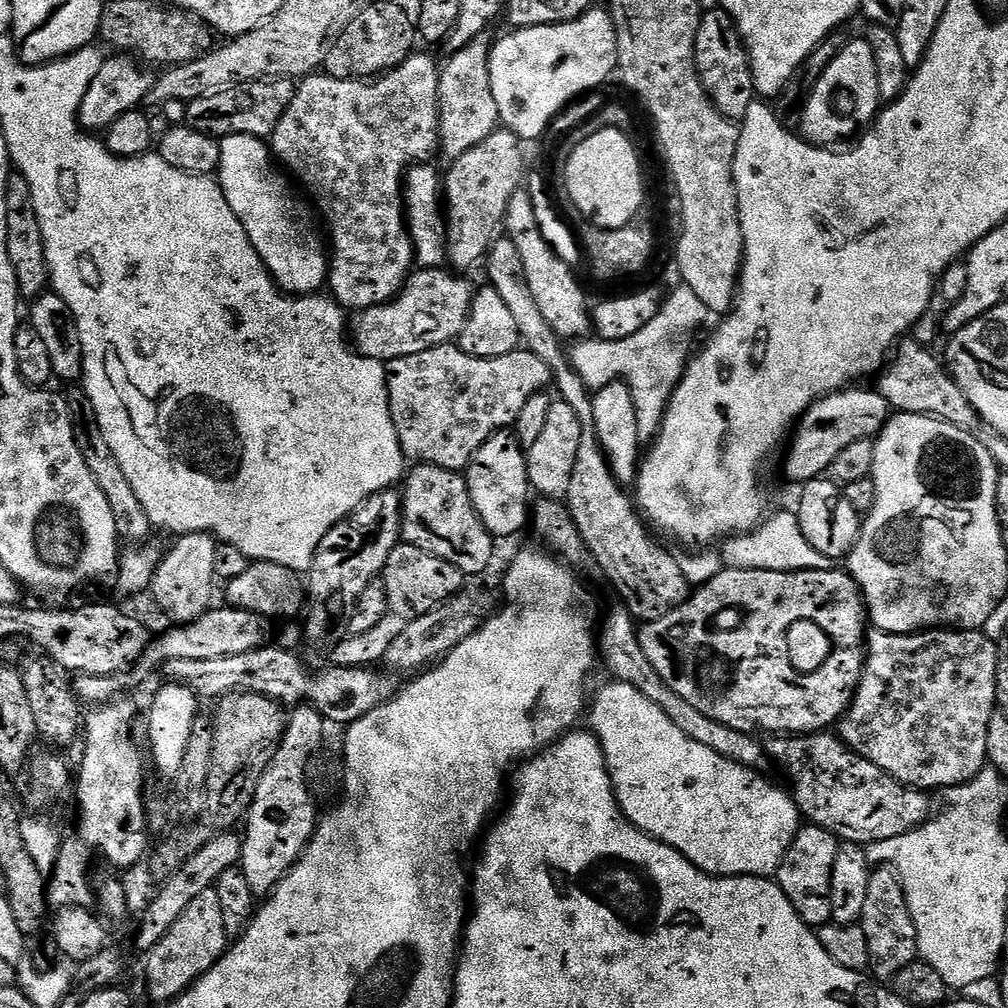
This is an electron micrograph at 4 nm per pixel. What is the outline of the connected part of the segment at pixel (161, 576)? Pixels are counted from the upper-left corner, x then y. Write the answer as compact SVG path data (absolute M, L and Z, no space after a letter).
M208 534L182 536L172 549L163 553L150 585L150 593L156 604L177 625L188 624L209 611L212 600L212 584L216 580L214 550L217 541Z

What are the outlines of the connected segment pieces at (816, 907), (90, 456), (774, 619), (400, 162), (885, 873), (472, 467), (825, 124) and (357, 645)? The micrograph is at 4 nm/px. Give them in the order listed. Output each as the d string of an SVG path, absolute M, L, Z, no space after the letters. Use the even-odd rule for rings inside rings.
M808 824L801 827L794 842L790 842L774 873L776 884L798 914L798 918L813 930L819 929L833 919L829 892L837 847L836 837L829 834L825 828L819 828L817 824Z
M72 386L66 392L68 409L70 410L70 426L74 430L74 442L78 442L78 450L82 450L82 458L86 458L86 466L90 468L90 474L94 474L94 482L98 482L98 490L106 496L106 502L110 504L110 514L114 514L116 523L116 535L121 541L144 542L149 539L148 532L153 531L152 523L146 518L142 510L142 504L130 490L130 484L126 482L126 476L120 472L112 451L102 438L100 428L96 424L96 418L92 414L92 403L88 401L87 391L83 387Z
M725 566L725 568L722 571L720 571L717 576L715 576L714 578L710 578L710 582L706 582L705 584L699 585L699 587L697 587L695 589L695 591L693 591L691 593L691 595L689 595L688 599L685 600L683 604L680 604L677 608L670 609L670 611L668 611L668 613L666 613L664 616L657 616L655 620L647 621L647 623L645 623L643 625L643 627L641 627L639 629L639 632L638 632L638 635L640 637L640 645L642 646L642 654L646 654L646 659L648 662L650 662L650 666L652 666L654 668L654 670L658 674L658 678L660 678L662 680L664 685L666 685L666 687L671 692L676 694L678 696L678 698L682 698L686 702L688 702L690 704L694 704L694 705L699 705L699 702L700 702L700 699L698 698L698 684L694 684L694 682L698 682L698 678L696 677L696 675L698 674L698 665L700 665L700 659L702 659L704 655L702 654L702 652L696 652L696 654L690 654L690 658L692 658L692 660L690 660L690 662L686 662L686 664L682 664L682 670L678 670L678 672L670 672L670 666L668 666L668 660L666 660L666 658L664 658L664 652L660 652L660 648L662 648L662 646L660 646L660 644L658 644L658 642L664 642L664 632L670 632L670 634L674 634L674 630L670 630L670 628L672 628L672 624L702 624L702 622L706 622L706 630L702 630L702 626L700 626L700 634L694 634L694 640L696 640L696 646L698 646L698 648L700 648L700 644L713 644L714 650L712 651L712 655L717 656L717 658L720 660L724 656L732 656L732 660L736 660L736 668L738 669L736 671L736 684L734 685L734 687L736 687L736 692L727 692L726 695L724 695L724 696L716 696L716 700L708 700L708 717L711 717L713 720L716 720L720 724L725 724L726 726L728 726L730 728L730 730L736 730L738 732L745 732L747 734L761 734L760 732L772 732L772 733L768 733L768 734L775 734L776 736L787 736L787 737L789 737L789 736L810 736L814 732L828 732L829 729L831 729L831 727L830 727L831 724L832 724L832 727L839 725L841 716L843 716L844 713L848 711L849 706L851 706L851 704L852 704L852 693L856 691L856 686L860 682L860 669L863 668L863 666L864 666L864 658L865 658L864 647L865 647L865 643L866 643L866 629L864 630L864 624L865 624L865 628L866 628L866 609L864 606L864 596L860 593L860 588L856 584L855 578L853 578L853 576L849 576L847 571L840 570L840 572L838 572L838 570L835 567L832 567L832 568L826 569L826 570L820 570L819 568L804 568L800 572L779 572L778 570L758 570L757 568L729 568L729 567ZM696 610L718 610L718 614L708 614L708 616L706 616L706 614L700 614L700 618L698 618L698 622L696 622ZM798 621L812 621L812 622L814 622L815 624L820 626L822 628L822 630L826 631L827 636L829 638L831 638L831 640L832 640L831 654L830 654L829 658L826 658L826 662L824 662L822 664L822 666L820 666L818 668L818 670L816 672L809 672L807 674L802 673L802 672L796 672L794 670L794 666L790 666L790 658L786 654L786 634L790 630L790 626L794 626L794 622L798 622ZM672 676L674 676L674 678L680 678L680 680L676 680L676 689L675 690L674 690L674 684L670 685L670 678L672 678Z
M413 54L392 69L375 78L361 78L358 80L339 80L337 76L327 74L313 74L305 76L295 85L293 101L287 106L270 137L270 151L277 161L287 169L293 177L297 176L302 183L308 187L310 195L316 199L314 203L318 216L324 219L324 224L328 227L326 240L330 245L330 255L328 258L328 279L327 287L332 287L330 291L331 299L335 300L341 308L345 310L363 310L370 306L385 304L387 300L393 300L400 293L404 286L404 281L408 279L414 268L414 257L412 255L412 239L408 237L408 225L404 214L404 198L402 189L404 187L404 177L409 168L414 164L423 164L431 161L432 151L437 151L439 140L439 78L441 69L428 56Z
M877 867L869 875L866 898L862 904L858 926L866 936L867 971L873 972L880 979L877 981L891 981L904 967L917 963L916 927L912 915L908 913L908 904L904 900L900 880L891 867Z
M511 431L496 432L490 438L486 438L486 442L482 442L482 446L478 446L478 450L468 463L466 479L470 490L470 502L474 506L478 518L486 526L486 530L492 537L516 536L523 530L524 523L527 520L529 523L528 492L530 493L530 485L528 482L528 457L520 441L516 439Z
M849 39L848 45L826 66L818 78L814 90L804 101L804 113L800 119L799 135L817 146L840 146L843 140L859 137L878 115L878 74L874 66L874 54L867 39Z
M403 542L397 544L394 550L390 550L390 558L386 558L382 579L388 603L382 622L378 622L374 630L366 630L366 634L348 636L341 644L334 645L331 663L335 667L367 668L379 665L386 650L390 650L394 638L398 638L398 634L402 634L402 630L406 630L410 622L425 616L427 612L434 610L439 604L445 604L452 597L461 595L463 588L460 587L466 583L464 573L450 566L450 562L442 562L442 558L434 558L434 554L426 554L426 550L418 550L418 546Z

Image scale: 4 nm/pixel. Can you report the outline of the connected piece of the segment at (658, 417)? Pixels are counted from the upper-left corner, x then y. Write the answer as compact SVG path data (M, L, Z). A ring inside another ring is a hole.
M680 284L665 295L658 314L634 336L617 341L579 339L569 347L569 364L591 392L615 383L614 374L619 375L617 377L631 392L638 438L642 444L646 444L654 440L660 431L668 400L677 382L684 376L691 357L695 332L711 318L712 313L701 299L689 287Z

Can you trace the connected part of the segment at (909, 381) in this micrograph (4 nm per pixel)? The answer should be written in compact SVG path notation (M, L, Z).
M905 338L897 343L886 367L879 373L878 391L886 398L889 409L909 412L919 416L933 416L950 425L957 433L985 431L986 425L974 409L972 403L962 394L958 382L950 375L947 367L940 364L913 338Z

